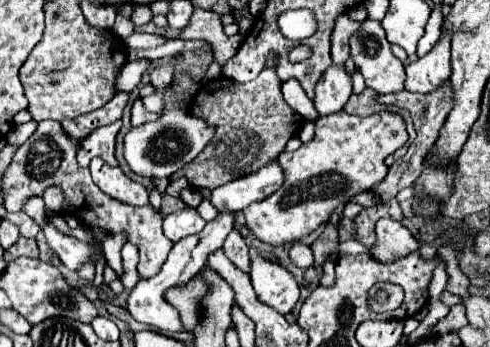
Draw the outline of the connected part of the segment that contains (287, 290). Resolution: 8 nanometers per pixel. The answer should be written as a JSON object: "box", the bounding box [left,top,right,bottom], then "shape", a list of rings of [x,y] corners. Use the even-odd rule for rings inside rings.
{"box":[250,246,299,315],"shape":[[[250,246],[251,283],[261,303],[277,309],[281,315],[293,311],[299,299],[299,287],[295,277],[277,263],[269,263],[259,255],[255,247]]]}

